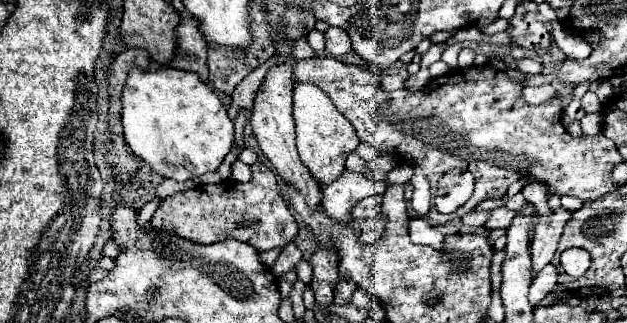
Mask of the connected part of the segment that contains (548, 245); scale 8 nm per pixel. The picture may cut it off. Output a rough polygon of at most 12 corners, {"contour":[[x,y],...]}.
{"contour":[[552,209],[536,219],[530,245],[536,275],[556,253],[562,229],[572,213]]}

